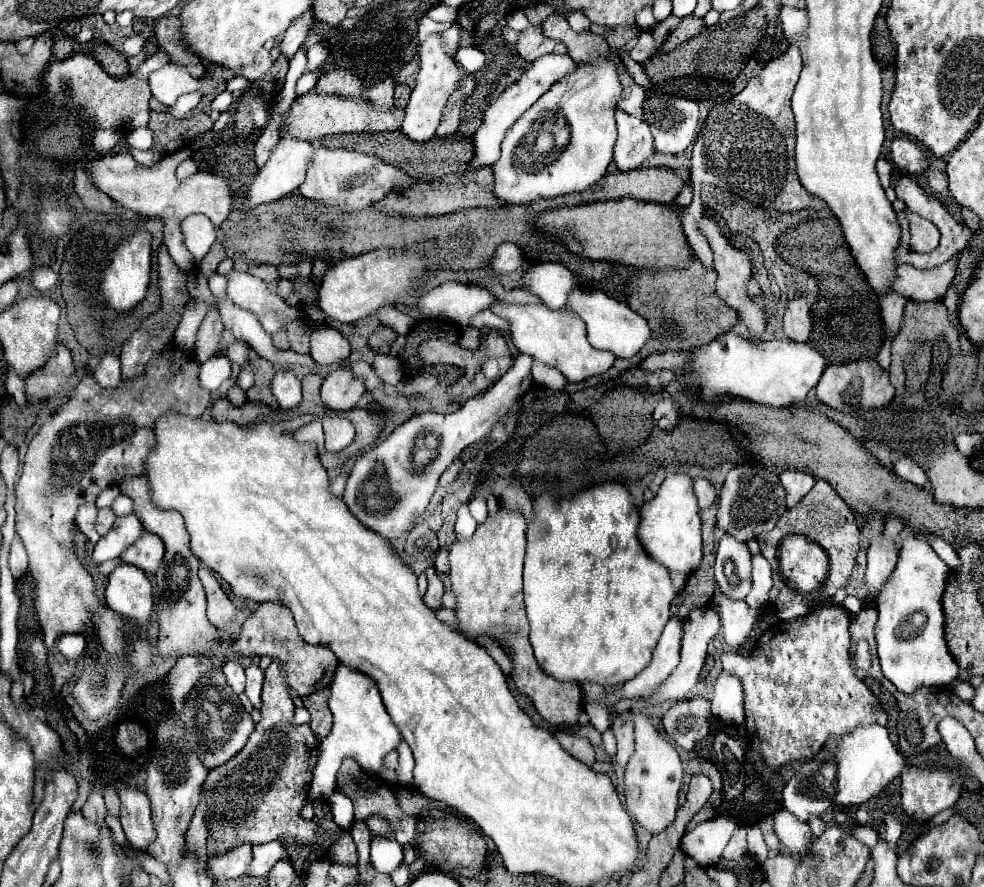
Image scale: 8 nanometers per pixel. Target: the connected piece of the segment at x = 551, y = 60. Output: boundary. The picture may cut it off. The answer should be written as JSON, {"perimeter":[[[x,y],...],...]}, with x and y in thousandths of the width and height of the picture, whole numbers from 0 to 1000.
{"perimeter":[[[555,61],[551,65],[547,65],[545,70],[541,70],[541,74],[530,83],[530,88],[520,95],[518,99],[514,99],[506,113],[502,117],[496,120],[496,124],[492,126],[492,140],[488,142],[488,147],[482,151],[482,180],[480,180],[480,189],[490,189],[490,187],[500,187],[506,178],[508,178],[508,162],[512,158],[512,151],[518,147],[518,142],[553,106],[559,101],[561,95],[573,90],[575,86],[579,86],[585,79],[585,70],[577,63],[577,61]]]}

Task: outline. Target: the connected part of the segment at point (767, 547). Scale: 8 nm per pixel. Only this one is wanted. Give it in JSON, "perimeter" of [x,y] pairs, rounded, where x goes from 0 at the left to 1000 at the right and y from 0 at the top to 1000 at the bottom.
{"perimeter":[[[829,541],[827,550],[823,552],[823,557],[819,557],[807,573],[803,573],[799,579],[793,582],[791,591],[787,593],[787,598],[783,598],[780,602],[774,602],[770,607],[770,613],[772,613],[772,622],[774,627],[783,634],[785,638],[785,654],[787,654],[787,663],[791,665],[791,674],[789,674],[789,688],[793,690],[793,697],[795,699],[803,699],[803,697],[809,697],[809,694],[815,694],[817,688],[809,688],[807,685],[807,672],[803,672],[803,663],[795,656],[793,652],[793,645],[791,645],[791,616],[793,616],[793,609],[797,602],[817,602],[817,604],[823,604],[827,607],[841,625],[843,629],[843,645],[841,645],[841,652],[843,652],[843,670],[856,661],[860,661],[864,647],[866,647],[866,640],[870,636],[870,627],[872,627],[872,620],[874,620],[874,593],[868,584],[868,577],[862,573],[862,568],[846,552],[846,548],[835,548],[835,541]]]}

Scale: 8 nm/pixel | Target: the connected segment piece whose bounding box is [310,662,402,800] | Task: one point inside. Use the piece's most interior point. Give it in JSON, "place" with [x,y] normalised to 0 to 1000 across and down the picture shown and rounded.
{"place":[368,823]}

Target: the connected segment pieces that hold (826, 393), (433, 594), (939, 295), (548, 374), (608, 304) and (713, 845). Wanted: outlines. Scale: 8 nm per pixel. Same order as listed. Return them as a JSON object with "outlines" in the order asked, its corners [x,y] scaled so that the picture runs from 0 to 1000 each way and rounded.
{"outlines":[[[[872,406],[864,410],[843,410],[839,413],[831,435],[829,435],[829,449],[858,467],[868,467],[876,462],[894,462],[902,458],[902,453],[909,449],[909,435],[902,428],[902,419],[892,413],[890,406]]],[[[439,638],[433,643],[433,649],[435,649],[435,665],[433,665],[433,670],[431,670],[431,679],[433,679],[435,685],[445,688],[445,685],[447,685],[447,674],[449,674],[449,670],[451,670],[449,654],[445,652],[445,647],[443,647],[443,643],[441,643]]],[[[974,289],[945,304],[933,304],[925,298],[915,298],[907,327],[919,331],[925,338],[957,338],[961,325],[972,311],[972,302]]],[[[547,406],[543,408],[541,413],[541,419],[543,419],[543,428],[559,440],[571,440],[575,435],[575,426],[571,424],[571,419],[567,419],[565,415],[559,415],[559,413],[553,413],[549,410]]],[[[585,325],[579,331],[579,336],[575,340],[575,347],[581,347],[596,363],[598,383],[604,392],[620,395],[628,404],[640,404],[640,401],[648,399],[648,395],[652,395],[654,388],[663,381],[663,372],[659,370],[654,359],[638,359],[638,345],[634,340],[628,340],[628,338],[616,334],[610,327],[593,329],[593,327]]],[[[740,920],[717,924],[709,929],[705,936],[695,940],[693,961],[703,965],[715,979],[726,976],[732,970],[746,933],[748,933],[748,927],[746,922],[740,922]]]]}

